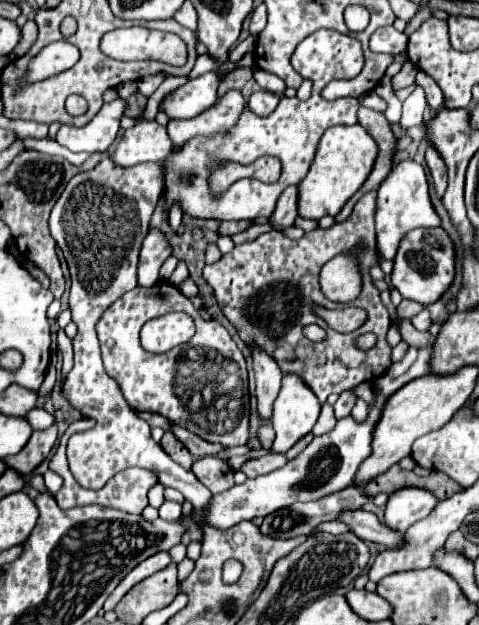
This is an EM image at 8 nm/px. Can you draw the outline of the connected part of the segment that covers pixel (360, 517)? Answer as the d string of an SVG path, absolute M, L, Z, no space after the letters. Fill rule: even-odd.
M344 510L336 516L336 520L344 522L352 534L356 534L362 540L370 540L370 542L378 542L384 548L398 548L402 544L402 536L400 532L394 532L390 528L386 528L372 512L366 510Z

